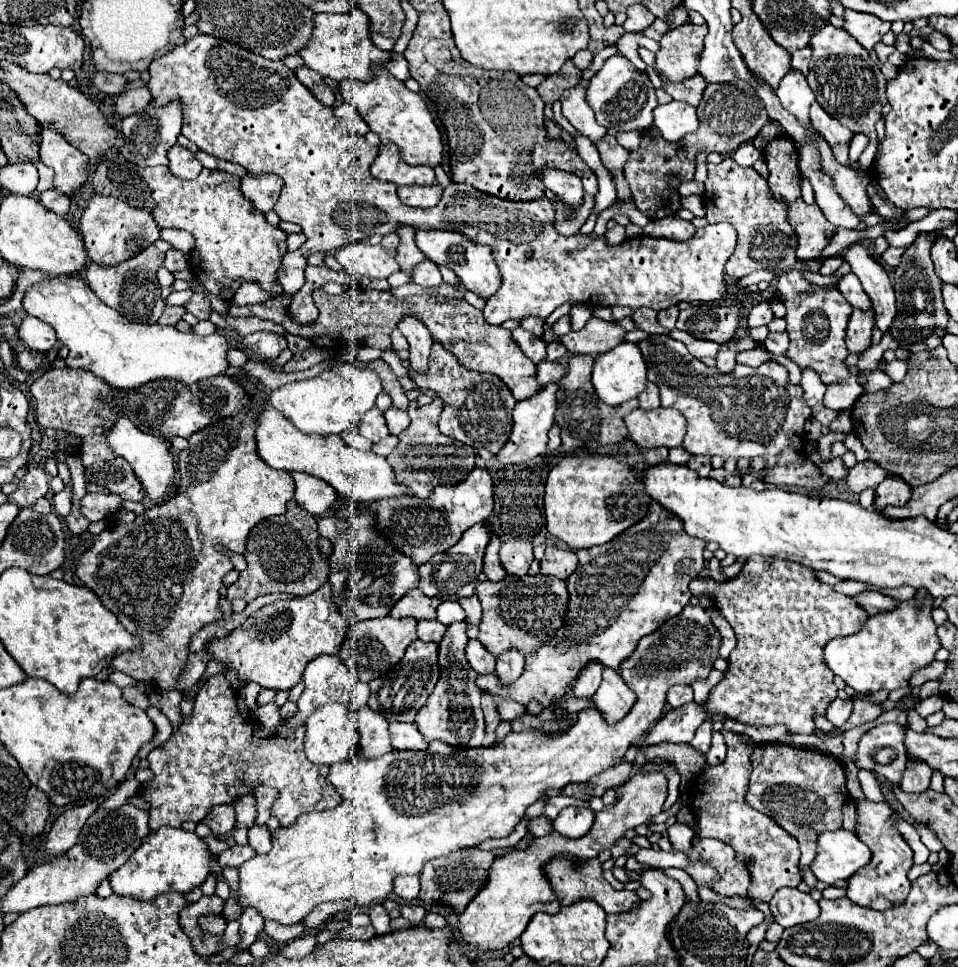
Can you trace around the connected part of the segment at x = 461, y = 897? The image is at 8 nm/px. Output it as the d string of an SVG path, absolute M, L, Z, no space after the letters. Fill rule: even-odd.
M471 847L465 851L457 851L453 855L445 855L441 859L433 859L433 863L427 863L421 873L419 897L423 901L441 901L461 913L469 903L469 899L481 889L481 883L485 883L485 871L495 857L497 855L491 851L479 851Z

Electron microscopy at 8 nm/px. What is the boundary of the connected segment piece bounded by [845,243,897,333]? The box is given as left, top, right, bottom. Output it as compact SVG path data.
M855 243L845 253L845 261L851 265L851 271L859 277L865 293L873 303L875 325L881 329L881 333L889 333L897 317L897 303L895 303L895 291L891 287L887 271L859 243Z

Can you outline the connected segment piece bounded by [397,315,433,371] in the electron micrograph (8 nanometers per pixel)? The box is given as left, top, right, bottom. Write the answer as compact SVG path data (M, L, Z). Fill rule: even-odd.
M405 315L397 329L403 333L403 337L409 341L409 363L411 363L411 371L417 369L425 369L427 367L427 359L429 359L429 349L433 345L431 333L429 329L413 315Z

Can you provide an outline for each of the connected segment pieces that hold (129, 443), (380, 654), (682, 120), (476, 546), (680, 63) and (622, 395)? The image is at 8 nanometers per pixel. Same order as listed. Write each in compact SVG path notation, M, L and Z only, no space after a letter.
M115 419L113 425L105 431L105 441L117 457L123 457L133 467L135 475L141 479L147 499L153 503L163 503L169 499L175 483L175 459L169 451L167 441L157 435L147 435L135 423L131 423L131 419Z
M391 615L355 623L349 627L339 655L347 663L347 667L357 673L357 677L361 681L369 683L369 681L385 675L385 671L389 671L393 665L397 665L397 661L403 657L405 649L417 639L415 625L417 625L417 621L413 617L395 619Z
M671 101L667 105L659 105L653 111L653 115L655 115L653 125L659 129L659 133L661 133L661 137L665 141L677 143L687 133L697 131L697 127L699 127L699 119L697 119L695 107L689 105L689 103Z
M483 523L467 529L463 537L445 553L437 553L425 565L419 565L419 589L427 597L437 597L441 601L459 601L463 597L471 597L479 583L479 573L481 573L483 553L487 543L489 539L487 539L487 529Z
M683 23L667 31L659 41L659 51L655 55L653 69L661 81L681 83L697 75L701 51L705 39L705 25Z
M621 343L607 353L599 355L593 363L593 387L597 395L607 403L607 405L621 405L633 397L637 397L647 385L647 365L643 361L643 355L637 347L637 343Z

